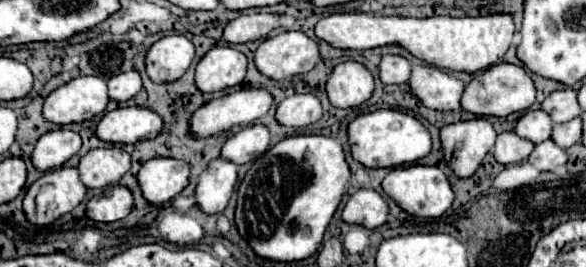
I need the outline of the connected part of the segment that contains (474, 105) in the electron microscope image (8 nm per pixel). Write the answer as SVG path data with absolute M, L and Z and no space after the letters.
M499 63L483 73L475 75L467 87L465 95L461 97L461 107L463 111L475 113L475 115L495 115L495 117L505 117L515 111L525 111L533 105L535 101L535 85L531 77L525 73L523 67L511 65L511 63Z

